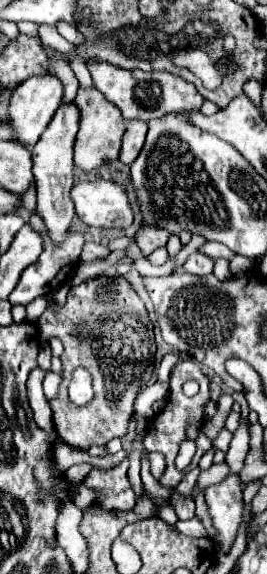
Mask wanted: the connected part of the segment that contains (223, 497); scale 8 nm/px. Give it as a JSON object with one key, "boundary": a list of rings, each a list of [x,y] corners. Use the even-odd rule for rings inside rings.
{"boundary":[[[237,474],[227,476],[223,482],[205,490],[205,502],[217,536],[213,538],[215,550],[229,554],[243,524],[243,482]]]}

